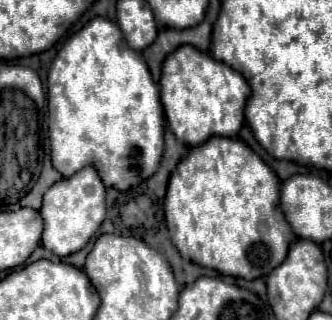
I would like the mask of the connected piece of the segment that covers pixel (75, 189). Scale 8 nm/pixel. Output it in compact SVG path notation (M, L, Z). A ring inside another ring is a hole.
M85 166L77 174L73 174L73 178L63 178L55 182L45 192L43 206L39 212L45 222L43 246L49 252L57 254L59 258L65 258L81 250L105 220L105 186L97 170L93 170L93 166Z

